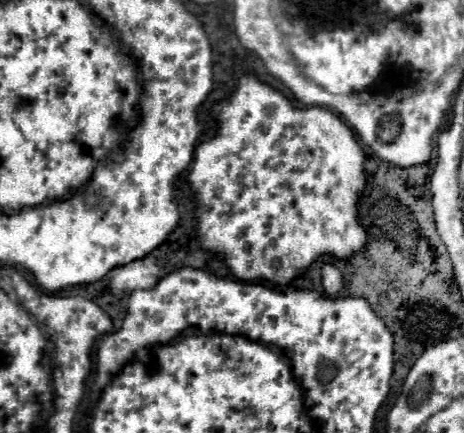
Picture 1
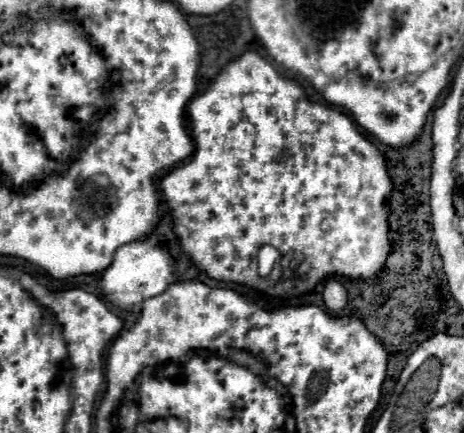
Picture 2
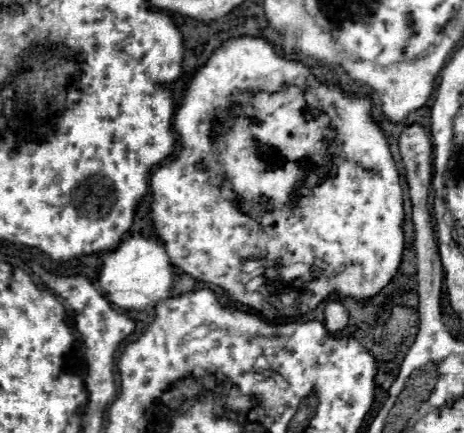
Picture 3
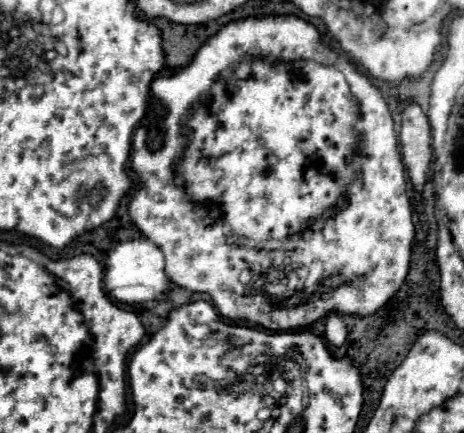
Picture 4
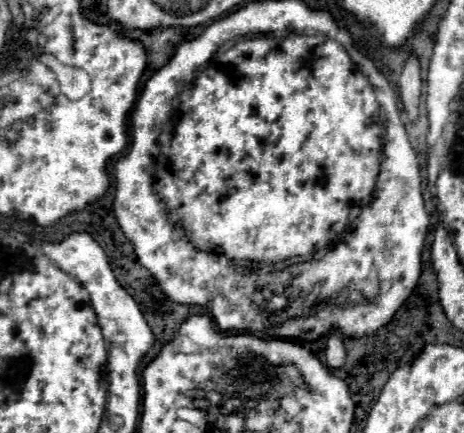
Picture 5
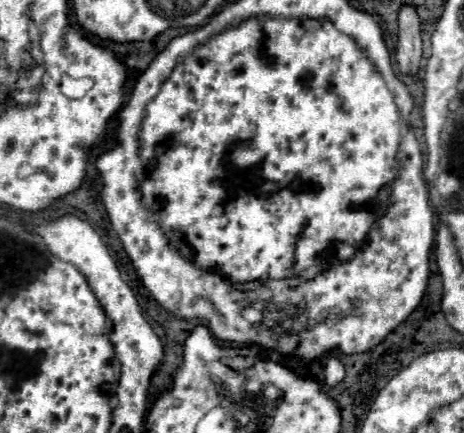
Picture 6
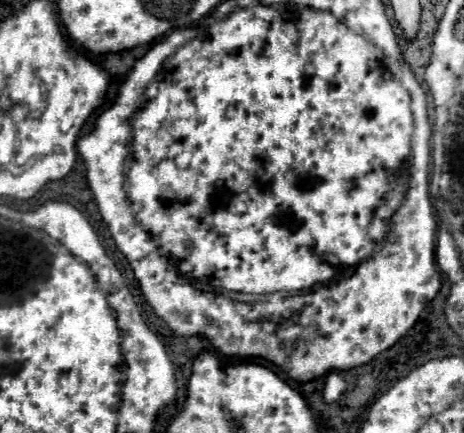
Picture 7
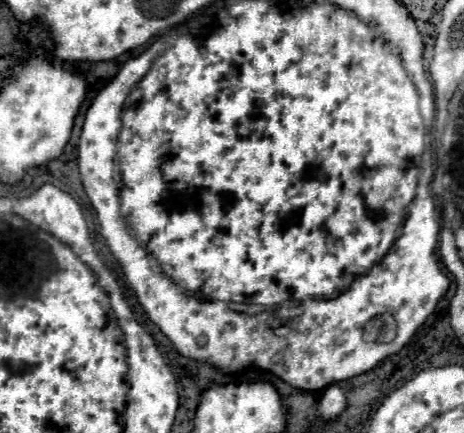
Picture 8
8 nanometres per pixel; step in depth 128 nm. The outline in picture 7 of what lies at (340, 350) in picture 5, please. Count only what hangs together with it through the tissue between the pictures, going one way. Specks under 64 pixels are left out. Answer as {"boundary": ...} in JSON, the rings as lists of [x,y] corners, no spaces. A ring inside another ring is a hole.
{"boundary":[[[330,372],[326,376],[326,382],[324,382],[324,402],[326,404],[338,402],[344,396],[344,392],[346,392],[344,378],[338,372]]]}

